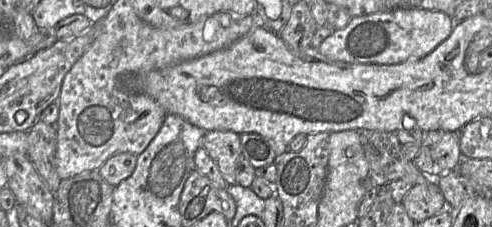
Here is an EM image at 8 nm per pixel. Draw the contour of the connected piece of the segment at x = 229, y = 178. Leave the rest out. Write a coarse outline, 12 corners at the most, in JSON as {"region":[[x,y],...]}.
{"region":[[207,131],[202,147],[228,185],[236,184],[240,135]]}

